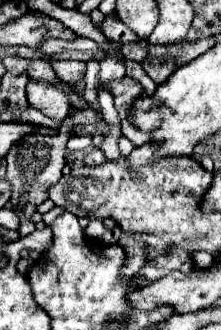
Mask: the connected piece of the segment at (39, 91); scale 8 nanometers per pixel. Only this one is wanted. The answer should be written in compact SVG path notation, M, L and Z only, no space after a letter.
M29 81L27 85L27 101L31 107L39 109L43 115L61 121L69 115L69 101L67 97L53 85L43 81Z

